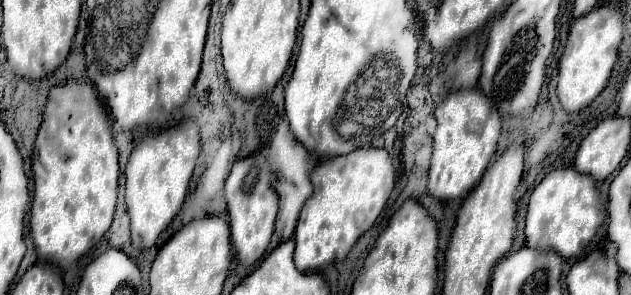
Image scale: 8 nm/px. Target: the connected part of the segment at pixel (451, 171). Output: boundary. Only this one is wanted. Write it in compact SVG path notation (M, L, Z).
M478 88L450 92L436 108L436 120L438 128L434 134L428 192L438 200L458 200L470 194L494 158L500 120L492 100Z

